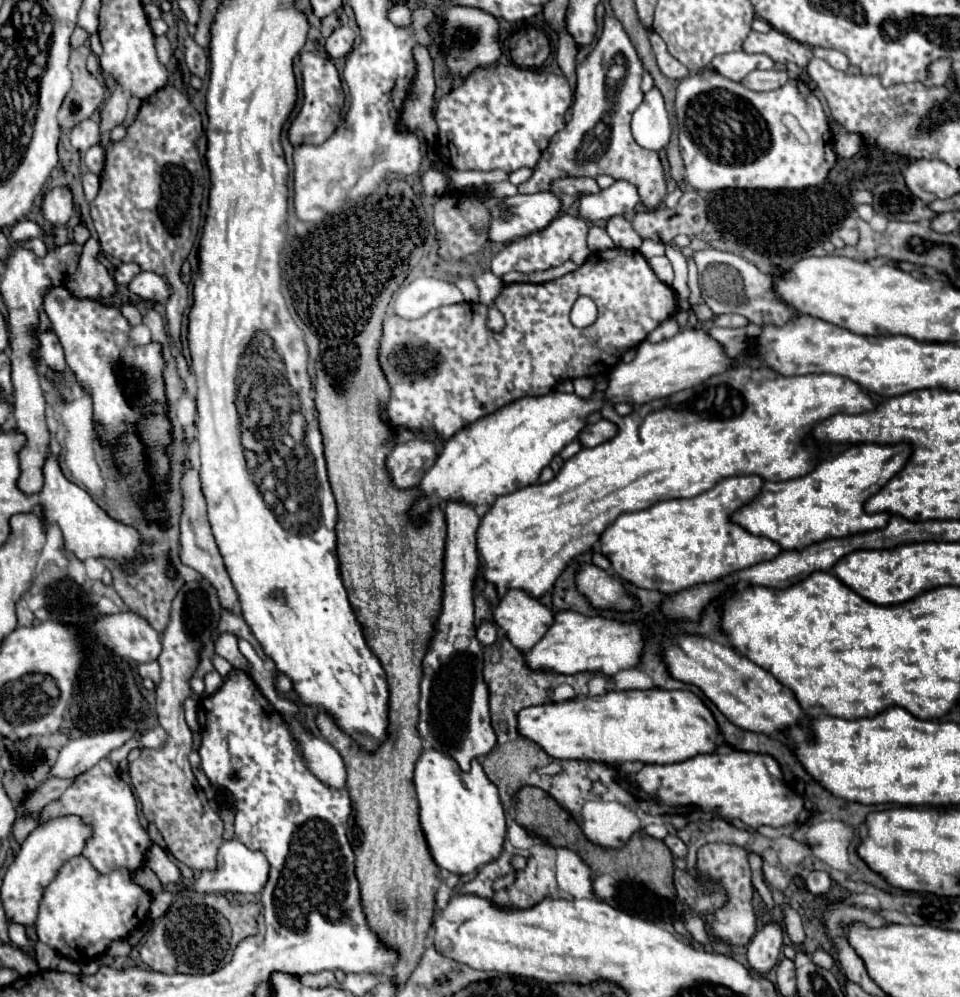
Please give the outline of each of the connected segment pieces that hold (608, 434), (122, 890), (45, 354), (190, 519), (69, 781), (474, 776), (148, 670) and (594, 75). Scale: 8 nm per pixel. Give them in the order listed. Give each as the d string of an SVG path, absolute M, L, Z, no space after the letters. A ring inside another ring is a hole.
M602 418L602 420L598 420L596 424L586 426L586 428L580 432L578 440L580 440L582 446L598 446L598 444L604 444L604 442L612 440L616 434L618 434L618 426L616 426L614 422Z
M74 856L64 862L64 866L58 870L54 880L46 886L44 896L40 900L40 910L36 918L36 932L38 938L58 950L62 956L74 960L74 962L90 962L94 956L104 954L104 950L114 942L126 938L142 920L146 920L150 910L150 894L132 880L130 870L112 870L108 874L98 872L88 858Z
M38 330L36 334L38 340L38 356L54 370L64 370L66 360L64 360L64 350L58 340L58 336L52 330Z
M194 456L186 462L182 462L182 480L180 480L180 488L182 488L182 516L180 516L180 560L194 568L196 572L200 572L204 578L208 578L214 588L218 590L220 596L220 604L224 610L234 612L238 606L238 594L228 578L228 572L224 568L222 556L218 552L216 540L212 536L212 528L206 516L206 498L202 494L200 488L200 478L198 478L198 464L194 460Z
M54 776L54 778L50 778L48 782L44 782L44 786L36 788L22 804L26 804L26 808L28 808L30 812L40 812L46 804L58 800L58 798L66 792L66 788L74 784L74 780L76 780L76 778L56 778L56 776Z
M434 748L422 750L422 754L416 762L414 784L416 784L418 802L420 802L420 824L422 824L426 842L430 846L430 852L434 856L434 862L440 868L450 870L452 874L474 872L480 866L488 864L490 860L498 858L502 844L504 844L504 836L506 836L504 808L498 798L498 788L488 780L488 776L484 774L484 770L476 758L472 760L470 772L464 772L458 768L456 760L452 756L448 756L446 752L440 752Z
M156 660L154 662L146 662L146 664L138 664L136 670L138 670L140 678L150 678L150 680L154 680L158 684L158 680L160 680L160 666L158 666Z
M606 14L602 24L602 36L598 38L594 50L576 66L578 82L572 104L572 120L566 124L564 130L560 130L550 140L552 146L544 152L544 156L536 164L530 180L518 186L518 192L520 194L550 192L550 182L556 180L560 174L564 174L556 166L558 162L562 162L560 166L568 168L570 176L576 178L584 176L596 178L598 174L606 174L612 176L614 180L628 180L638 188L644 206L658 208L666 196L662 164L658 160L658 154L640 148L630 132L632 112L642 102L642 90L640 90L642 74L644 74L642 62L636 56L630 38L626 38L622 24L614 16ZM598 124L602 124L606 132L590 132ZM588 134L600 134L600 136L588 136Z

